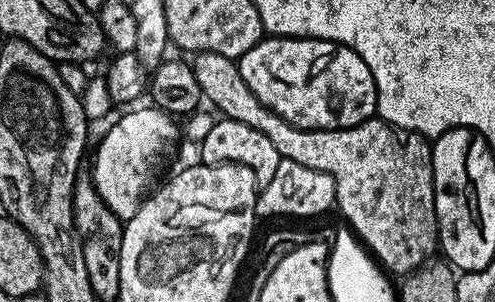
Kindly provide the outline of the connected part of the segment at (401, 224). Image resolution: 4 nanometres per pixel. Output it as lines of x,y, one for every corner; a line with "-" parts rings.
199,51
193,56
192,66
203,96
211,99
222,110
221,114
228,119
244,121
244,125
252,125
252,129
260,129
284,159
300,161
300,165
308,165
328,173
334,178
336,185
336,207
342,210
347,224
356,232
359,240
372,252
373,258
387,272
395,271
398,277
405,277
411,271
418,270
431,258
433,251
439,250
438,222
436,221
436,201
434,200
434,174
432,173
432,143
426,136
417,131
404,131
393,127
383,119
372,118
348,129
332,129
331,131
309,131
292,125
282,115
268,109
248,89
244,77
240,73
235,60
224,57
220,53

